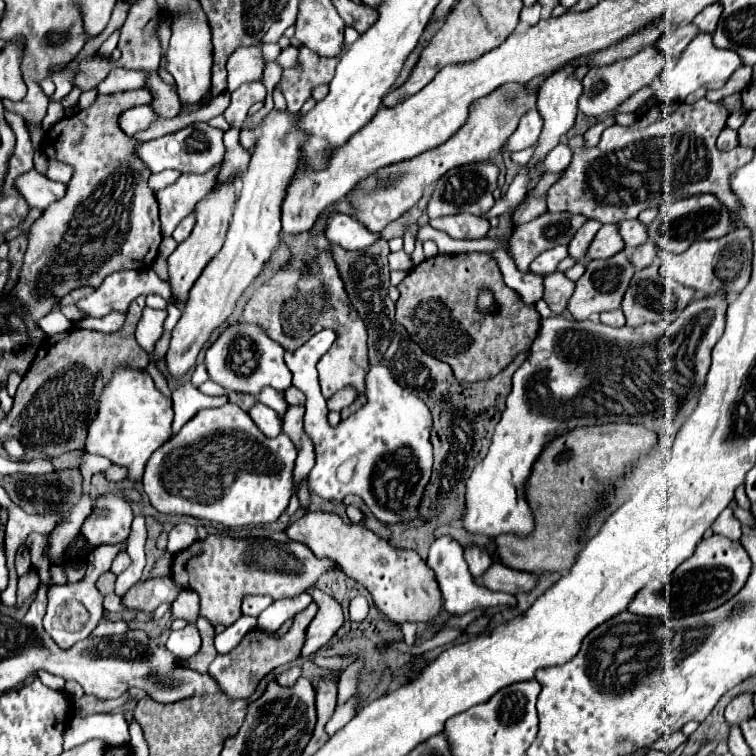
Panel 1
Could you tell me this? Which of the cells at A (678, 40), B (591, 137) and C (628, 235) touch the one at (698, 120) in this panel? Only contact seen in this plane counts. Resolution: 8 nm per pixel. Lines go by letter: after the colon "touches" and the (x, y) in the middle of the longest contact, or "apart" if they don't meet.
A: apart
B: touches (599, 139)
C: touches (627, 219)

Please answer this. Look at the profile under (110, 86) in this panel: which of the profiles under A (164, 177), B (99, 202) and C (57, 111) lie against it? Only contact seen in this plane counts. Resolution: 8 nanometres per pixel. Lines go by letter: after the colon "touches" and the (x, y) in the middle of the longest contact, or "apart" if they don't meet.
A: apart
B: touches (120, 90)
C: apart

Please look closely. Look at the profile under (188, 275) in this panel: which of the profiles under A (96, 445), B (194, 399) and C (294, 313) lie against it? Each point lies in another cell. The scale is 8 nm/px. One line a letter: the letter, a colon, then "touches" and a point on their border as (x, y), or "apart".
A: apart
B: apart
C: apart

